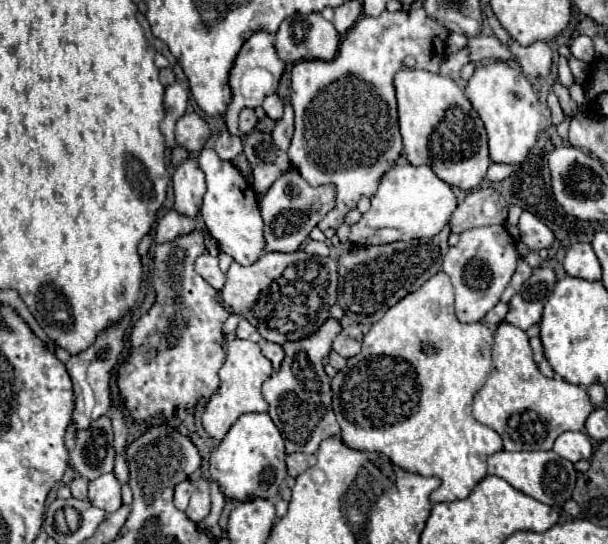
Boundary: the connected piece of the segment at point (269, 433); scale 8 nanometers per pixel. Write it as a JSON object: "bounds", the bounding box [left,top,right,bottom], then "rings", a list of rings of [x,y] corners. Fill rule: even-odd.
{"bounds":[210,414,286,502],"rings":[[[244,414],[234,422],[234,426],[224,436],[224,440],[210,454],[210,478],[218,482],[222,494],[234,502],[244,502],[254,498],[276,500],[280,496],[280,486],[286,478],[284,438],[268,414]]]}

